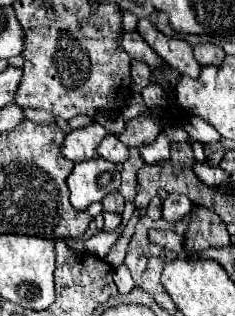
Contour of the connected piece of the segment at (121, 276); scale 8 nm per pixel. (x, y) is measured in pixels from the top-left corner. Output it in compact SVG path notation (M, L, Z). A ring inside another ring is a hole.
M122 264L120 268L116 268L116 272L114 272L114 282L116 282L120 294L128 294L128 292L134 288L134 280L132 280L132 276L130 276L130 270L128 270L124 264Z

